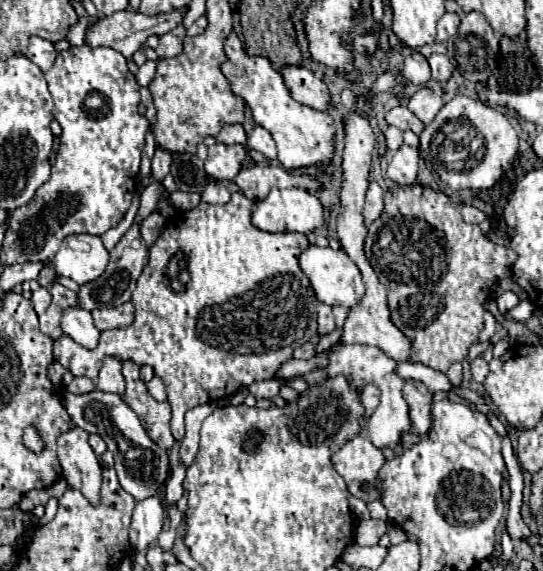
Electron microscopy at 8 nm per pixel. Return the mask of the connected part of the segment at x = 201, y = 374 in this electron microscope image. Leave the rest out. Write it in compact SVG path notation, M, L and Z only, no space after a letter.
M235 193L235 195L231 195L231 201L227 205L209 205L209 203L201 201L195 209L177 215L175 221L169 221L165 231L161 233L161 237L151 245L151 249L149 249L149 263L147 263L147 267L143 269L143 273L141 273L141 277L137 281L137 289L133 291L133 297L131 297L131 303L135 305L135 321L133 321L133 325L129 325L125 329L103 331L101 339L99 339L99 345L93 351L89 351L89 349L85 349L81 345L71 345L71 337L63 335L63 337L59 337L55 341L55 349L53 349L55 359L63 367L67 367L73 375L85 375L89 379L97 379L97 373L99 373L105 357L117 357L121 363L133 361L139 367L151 365L155 375L163 379L165 389L167 389L169 405L173 409L171 431L173 431L175 441L183 441L183 437L185 437L183 417L185 417L185 413L189 409L193 409L197 405L203 405L203 403L229 399L239 387L249 387L251 383L273 379L277 369L285 363L285 359L291 359L293 349L297 345L301 347L303 343L307 343L315 335L315 331L317 331L317 305L315 305L315 291L311 289L311 283L309 283L307 275L299 269L301 249L305 249L309 245L307 237L303 233L265 233L265 231L259 231L257 227L251 225L253 207L255 207L255 203L249 201L243 193Z

